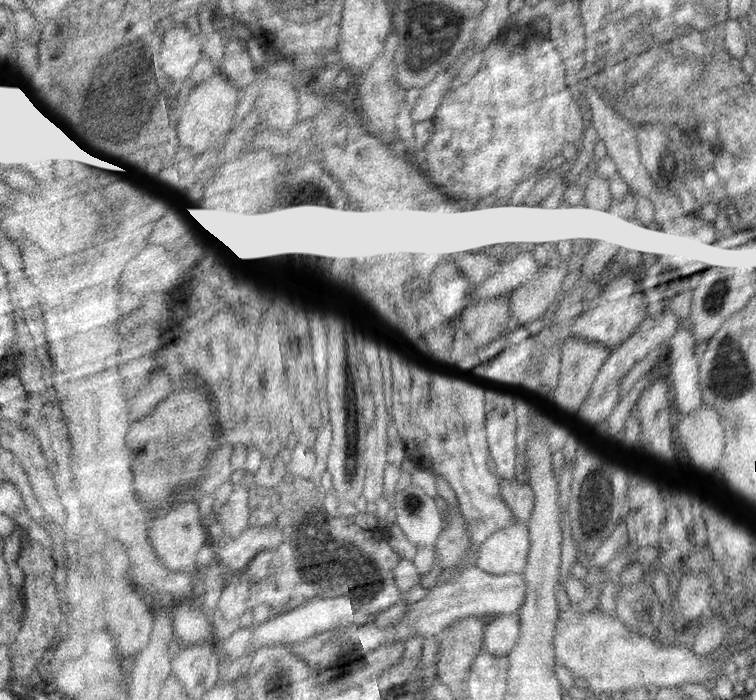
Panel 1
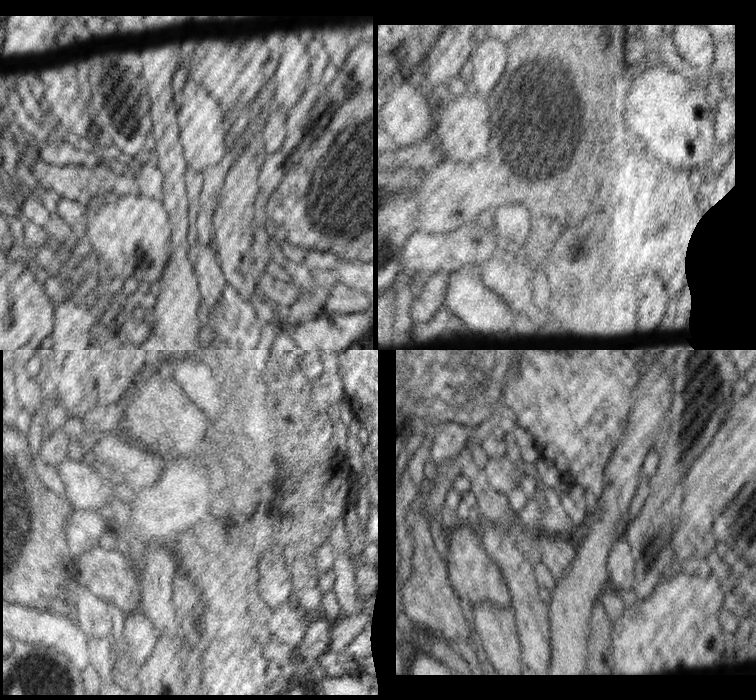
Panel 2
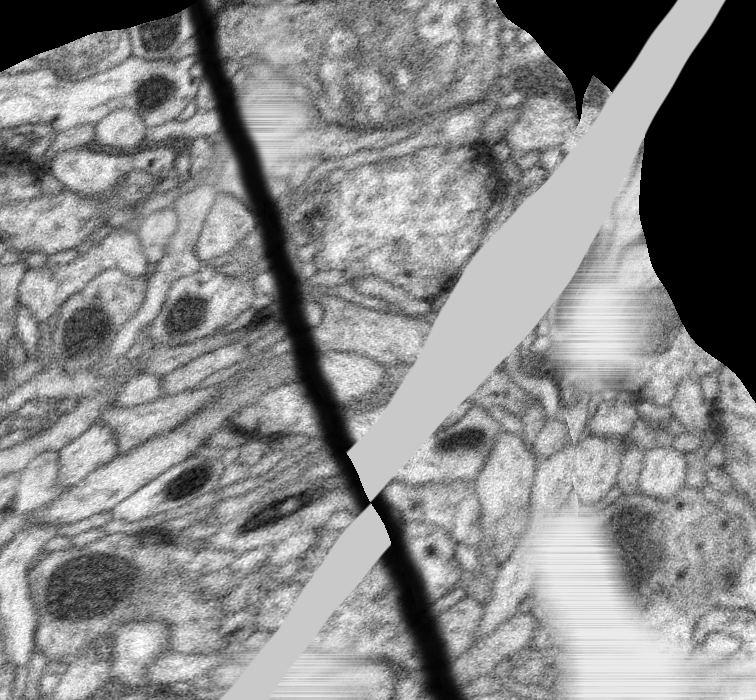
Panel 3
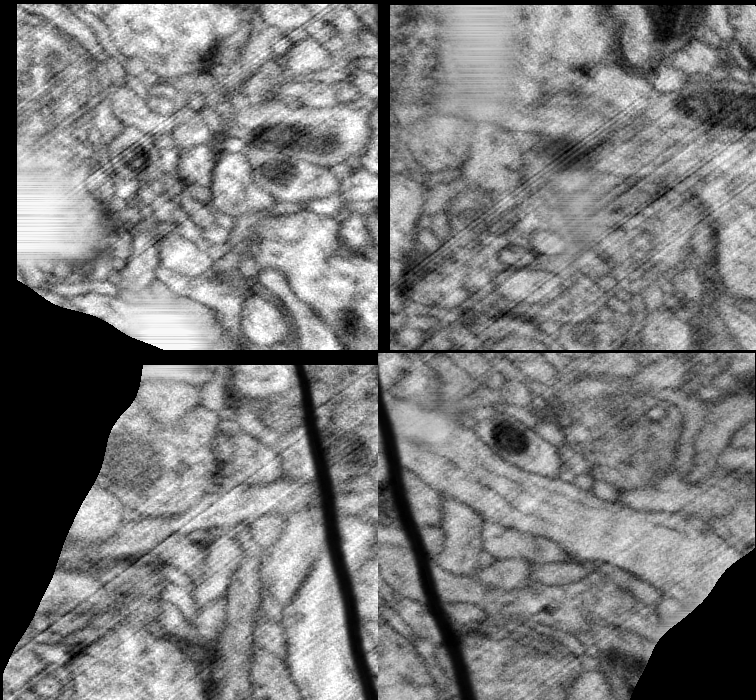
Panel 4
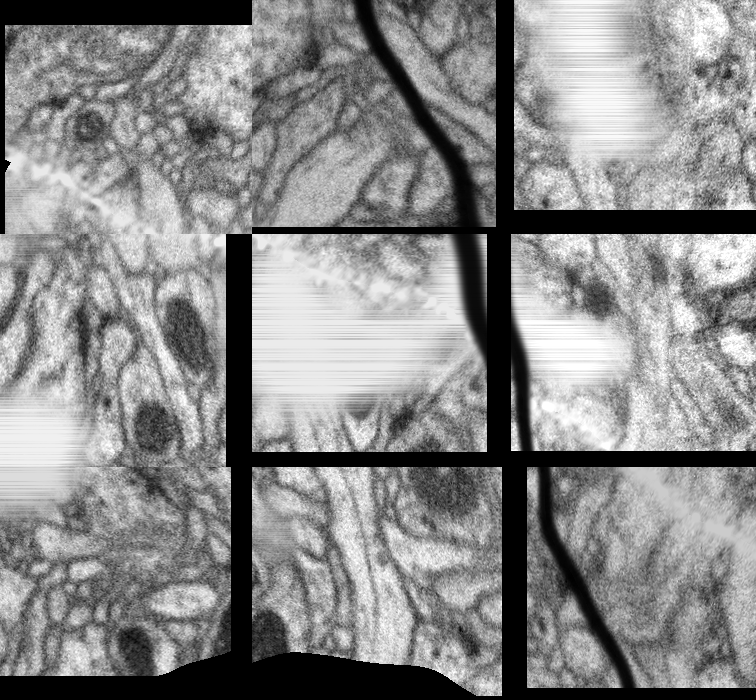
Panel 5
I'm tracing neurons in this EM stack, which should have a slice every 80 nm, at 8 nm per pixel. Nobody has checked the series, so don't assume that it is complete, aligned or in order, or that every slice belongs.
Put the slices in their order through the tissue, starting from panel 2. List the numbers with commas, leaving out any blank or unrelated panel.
2, 1, 3, 5, 4

